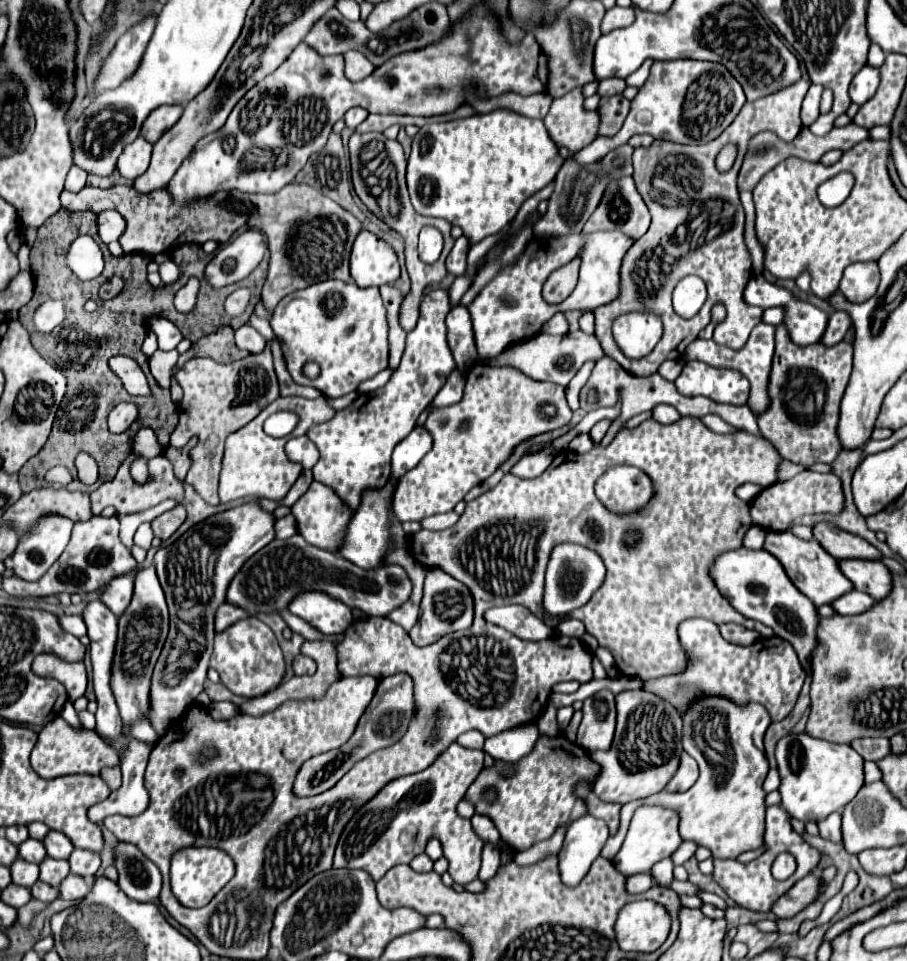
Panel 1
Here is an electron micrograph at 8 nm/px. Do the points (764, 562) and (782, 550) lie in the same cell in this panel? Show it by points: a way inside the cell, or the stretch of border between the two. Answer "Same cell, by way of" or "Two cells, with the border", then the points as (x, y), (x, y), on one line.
Two cells, with the border (742, 547), (763, 549), (772, 554), (776, 561), (779, 561), (781, 566), (784, 566), (785, 574), (796, 586), (796, 589)

